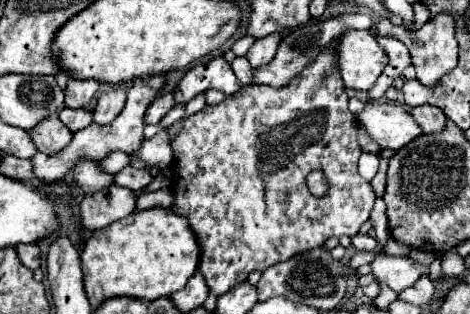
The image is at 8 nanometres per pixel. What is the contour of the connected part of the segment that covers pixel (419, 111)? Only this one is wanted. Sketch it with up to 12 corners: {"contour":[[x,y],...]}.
{"contour":[[434,105],[410,107],[424,133],[442,127],[442,111]]}

